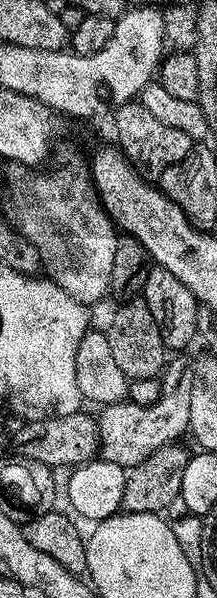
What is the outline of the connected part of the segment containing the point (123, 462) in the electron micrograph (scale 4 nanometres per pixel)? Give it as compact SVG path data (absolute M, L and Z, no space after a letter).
M175 364L162 373L162 392L153 405L137 405L132 402L109 404L97 416L102 459L119 464L125 469L136 468L157 450L176 443L179 435L190 429L189 404L193 385L192 365Z

